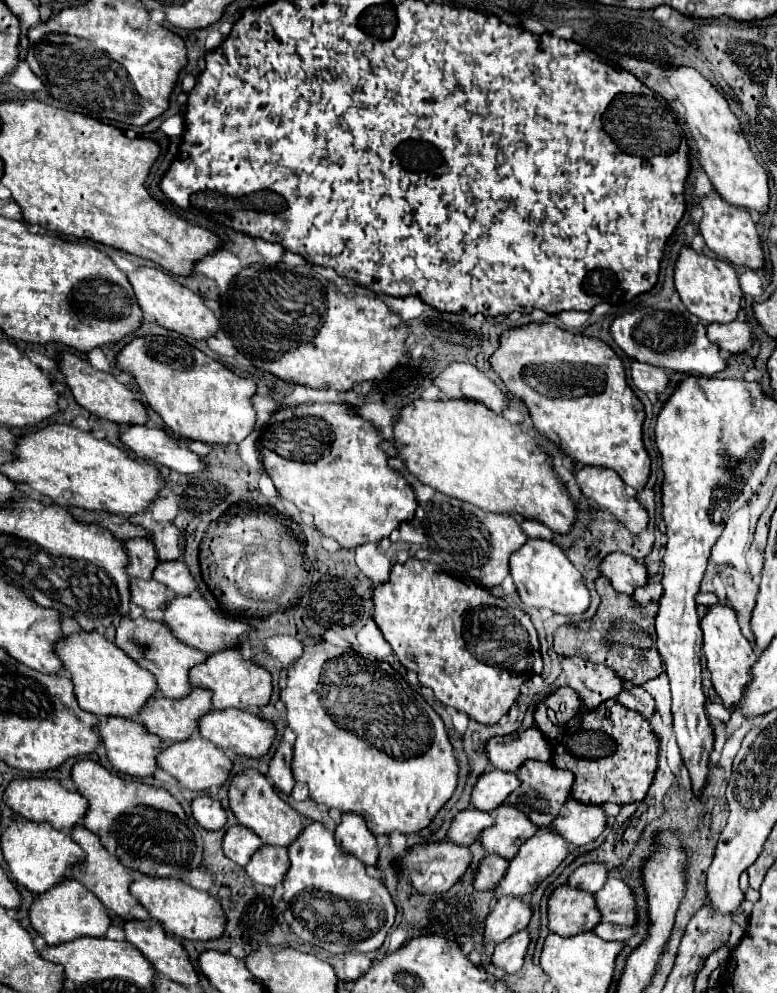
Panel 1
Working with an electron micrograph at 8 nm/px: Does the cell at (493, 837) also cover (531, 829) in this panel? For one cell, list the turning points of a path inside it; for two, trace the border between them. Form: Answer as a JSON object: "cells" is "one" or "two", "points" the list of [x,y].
{"cells":"one","points":[[512,824]]}

